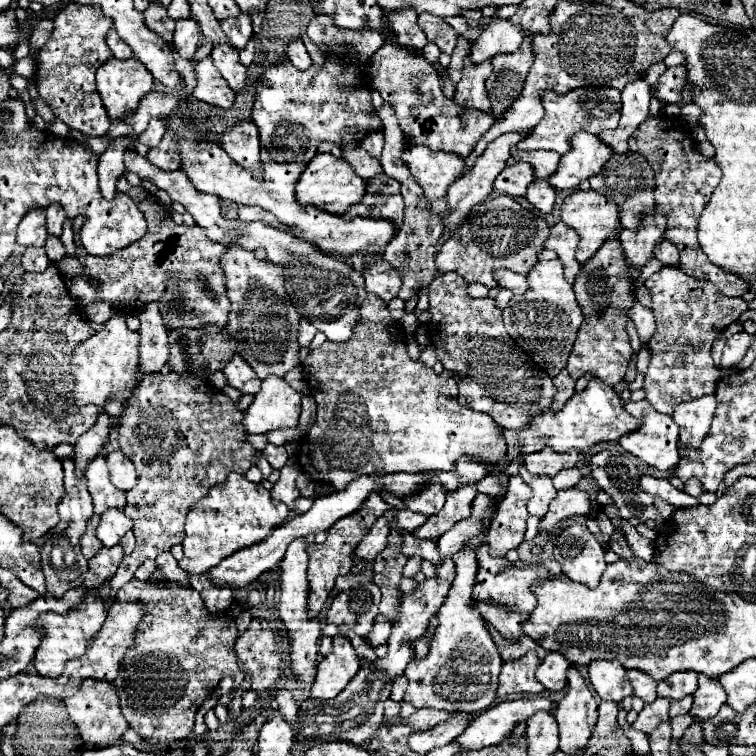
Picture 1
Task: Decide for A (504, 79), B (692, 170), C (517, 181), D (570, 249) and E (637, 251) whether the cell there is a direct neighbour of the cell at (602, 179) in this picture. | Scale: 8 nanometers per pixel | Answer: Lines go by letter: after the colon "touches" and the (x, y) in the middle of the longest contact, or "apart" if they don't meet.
A: apart
B: touches (651, 169)
C: apart
D: apart
E: touches (641, 224)

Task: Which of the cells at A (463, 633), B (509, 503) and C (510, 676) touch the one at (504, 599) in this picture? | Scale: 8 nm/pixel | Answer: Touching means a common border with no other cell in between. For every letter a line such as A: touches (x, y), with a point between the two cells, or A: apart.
A: touches (476, 571)
B: touches (490, 553)
C: apart

